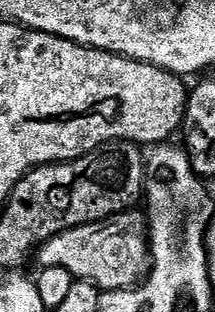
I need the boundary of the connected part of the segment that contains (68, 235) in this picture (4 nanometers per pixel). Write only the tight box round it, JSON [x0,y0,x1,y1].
[35,211,151,289]

